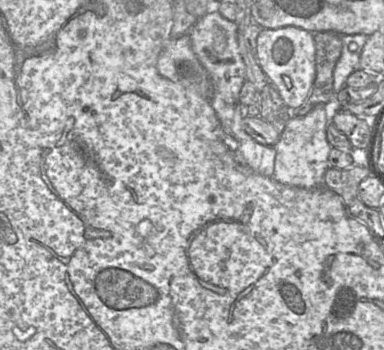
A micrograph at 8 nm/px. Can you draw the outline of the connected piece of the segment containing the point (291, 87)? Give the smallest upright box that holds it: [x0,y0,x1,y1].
[257,26,316,109]

